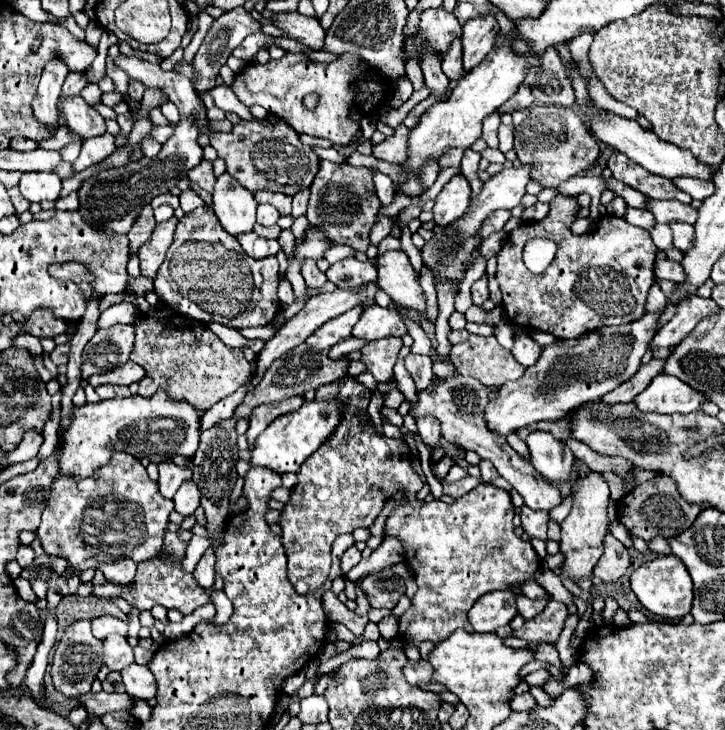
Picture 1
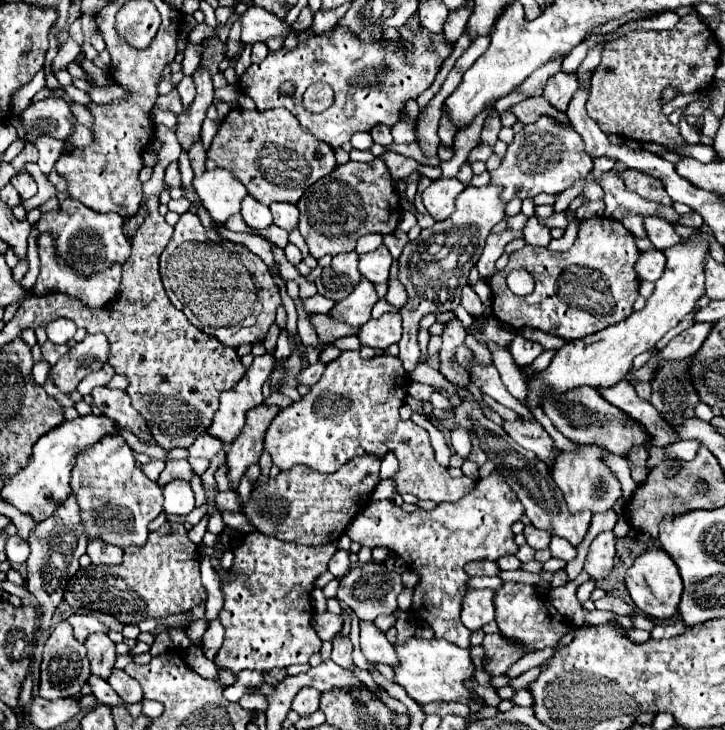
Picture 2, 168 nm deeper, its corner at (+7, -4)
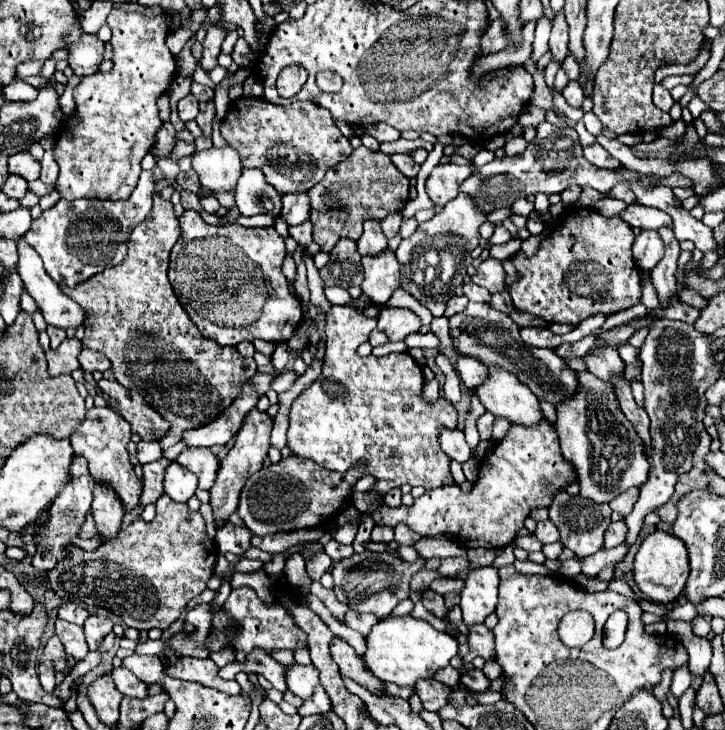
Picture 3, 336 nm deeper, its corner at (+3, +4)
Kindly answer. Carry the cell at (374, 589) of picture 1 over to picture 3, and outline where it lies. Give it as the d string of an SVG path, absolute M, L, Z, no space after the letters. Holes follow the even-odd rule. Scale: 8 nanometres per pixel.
M362 552L346 560L332 562L330 574L334 578L334 594L342 604L346 604L356 612L368 612L380 618L380 616L390 616L392 610L398 606L398 602L408 598L412 574L416 574L420 568L424 568L422 558L408 564L390 554Z

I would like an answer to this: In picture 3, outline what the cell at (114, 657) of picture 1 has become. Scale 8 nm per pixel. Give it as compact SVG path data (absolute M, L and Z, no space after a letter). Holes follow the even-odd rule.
M96 614L88 616L88 620L84 622L88 650L98 650L98 646L102 644L106 634L112 630L112 626L114 626L114 622L106 616L96 616Z

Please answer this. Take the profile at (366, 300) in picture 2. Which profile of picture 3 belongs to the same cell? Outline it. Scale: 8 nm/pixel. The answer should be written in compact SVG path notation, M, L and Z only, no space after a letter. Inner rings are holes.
M386 248L376 256L364 256L362 266L366 274L362 282L364 294L374 296L376 304L386 304L392 292L400 286L400 264L396 254Z

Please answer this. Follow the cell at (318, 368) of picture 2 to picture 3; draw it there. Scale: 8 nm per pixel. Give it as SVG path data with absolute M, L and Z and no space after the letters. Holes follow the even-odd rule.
M290 370L290 372L280 372L274 380L272 380L272 390L274 392L278 392L278 394L282 394L282 392L286 392L294 382L296 382L296 374Z

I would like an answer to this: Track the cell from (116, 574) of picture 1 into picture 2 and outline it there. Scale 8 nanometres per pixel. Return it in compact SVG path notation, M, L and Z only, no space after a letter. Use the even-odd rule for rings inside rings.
M90 540L86 554L96 566L116 566L122 562L122 550L112 544L104 544L102 540Z

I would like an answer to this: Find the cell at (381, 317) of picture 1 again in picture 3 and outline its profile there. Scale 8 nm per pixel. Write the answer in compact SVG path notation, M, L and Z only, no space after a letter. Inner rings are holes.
M382 308L378 314L378 330L382 330L392 342L404 340L408 334L418 332L422 326L420 318L408 308Z

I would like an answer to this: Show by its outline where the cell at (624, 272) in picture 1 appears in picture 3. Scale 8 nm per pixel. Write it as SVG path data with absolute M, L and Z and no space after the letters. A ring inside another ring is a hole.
M593 208L576 209L571 214L568 212L565 218L552 228L550 236L540 242L540 248L532 258L526 258L522 252L514 256L514 264L522 274L522 280L510 288L514 308L540 316L546 322L580 324L584 318L592 314L598 312L612 314L638 304L642 288L640 288L640 272L636 270L632 258L632 242L634 232L620 218L606 218Z

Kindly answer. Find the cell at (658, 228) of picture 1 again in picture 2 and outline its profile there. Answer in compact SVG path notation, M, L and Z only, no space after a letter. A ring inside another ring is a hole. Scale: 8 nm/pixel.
M628 216L628 220L622 220L622 224L636 236L636 238L648 238L644 230L644 222L638 216Z

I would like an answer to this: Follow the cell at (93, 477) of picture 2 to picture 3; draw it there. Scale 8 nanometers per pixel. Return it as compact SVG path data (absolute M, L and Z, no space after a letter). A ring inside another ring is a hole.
M108 406L86 410L82 422L76 426L76 432L72 432L72 436L70 436L74 454L84 456L88 460L90 474L94 476L96 482L108 484L108 486L116 488L116 492L120 492L126 512L130 512L132 508L138 506L138 500L142 494L142 482L132 472L130 454L126 452L126 444L130 442L130 436L132 436L132 432L128 428L128 424L124 422L124 418L118 416L114 410L110 410Z

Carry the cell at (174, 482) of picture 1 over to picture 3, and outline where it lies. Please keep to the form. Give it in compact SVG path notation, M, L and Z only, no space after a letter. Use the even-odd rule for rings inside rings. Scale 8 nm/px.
M186 448L176 460L198 476L198 488L202 490L212 488L218 472L218 458L208 448L196 448L196 450Z

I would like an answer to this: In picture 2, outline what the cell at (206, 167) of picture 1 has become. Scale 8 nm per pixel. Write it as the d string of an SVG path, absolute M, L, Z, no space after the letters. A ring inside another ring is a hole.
M200 140L188 150L188 156L190 156L190 164L192 164L192 170L194 170L194 176L202 176L204 170L206 170L206 152L204 152Z

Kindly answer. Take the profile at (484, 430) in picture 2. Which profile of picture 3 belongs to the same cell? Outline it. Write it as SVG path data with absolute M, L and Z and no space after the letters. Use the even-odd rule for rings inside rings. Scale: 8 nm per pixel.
M560 492L554 496L550 504L550 520L560 528L560 542L564 548L570 548L578 558L596 554L604 544L604 532L610 526L612 508L608 504L596 504L582 496L570 496L568 492Z

